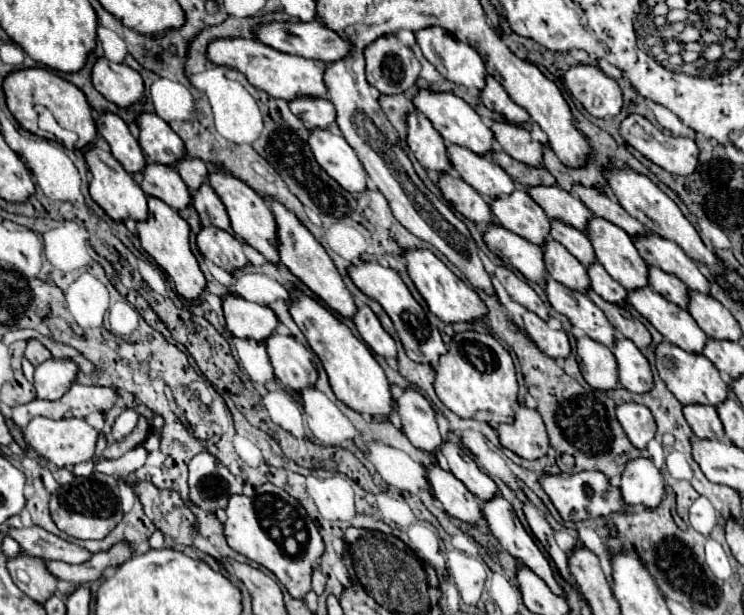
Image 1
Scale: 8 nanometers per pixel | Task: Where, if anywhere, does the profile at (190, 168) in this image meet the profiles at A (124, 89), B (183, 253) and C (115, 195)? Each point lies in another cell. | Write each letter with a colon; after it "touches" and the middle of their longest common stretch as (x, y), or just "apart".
A: apart
B: apart
C: apart

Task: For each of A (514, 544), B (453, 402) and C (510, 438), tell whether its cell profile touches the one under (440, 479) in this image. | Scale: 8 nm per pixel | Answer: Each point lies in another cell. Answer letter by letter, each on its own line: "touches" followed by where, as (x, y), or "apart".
A: touches (482, 511)
B: apart
C: apart

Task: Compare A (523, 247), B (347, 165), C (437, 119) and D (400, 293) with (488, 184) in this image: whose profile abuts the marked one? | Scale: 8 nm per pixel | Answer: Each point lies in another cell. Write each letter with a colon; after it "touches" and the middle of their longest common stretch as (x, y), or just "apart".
A: apart
B: apart
C: touches (469, 149)
D: apart

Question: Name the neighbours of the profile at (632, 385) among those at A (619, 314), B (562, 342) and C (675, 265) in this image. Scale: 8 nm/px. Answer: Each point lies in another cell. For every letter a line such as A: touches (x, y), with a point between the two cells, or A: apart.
A: touches (632, 341)
B: apart
C: apart

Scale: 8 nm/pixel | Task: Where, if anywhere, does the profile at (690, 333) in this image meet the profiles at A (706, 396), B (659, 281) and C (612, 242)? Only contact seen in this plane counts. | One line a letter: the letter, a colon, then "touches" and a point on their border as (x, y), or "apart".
A: touches (682, 348)
B: touches (667, 299)
C: touches (638, 288)

